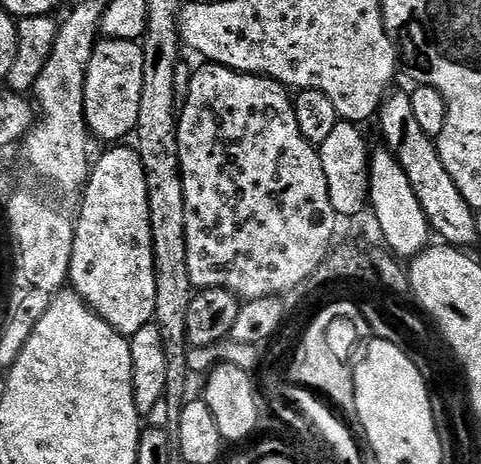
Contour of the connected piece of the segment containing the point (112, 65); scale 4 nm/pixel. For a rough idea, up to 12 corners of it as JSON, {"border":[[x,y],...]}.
{"border":[[100,39],[85,74],[92,137],[138,126],[142,43]]}

